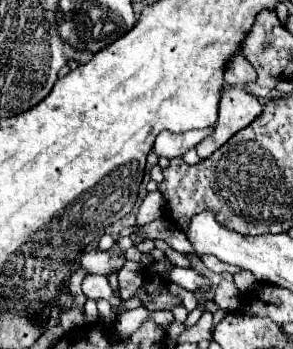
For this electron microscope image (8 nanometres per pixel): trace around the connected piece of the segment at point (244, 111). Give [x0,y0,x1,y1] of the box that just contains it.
[196,87,262,159]

